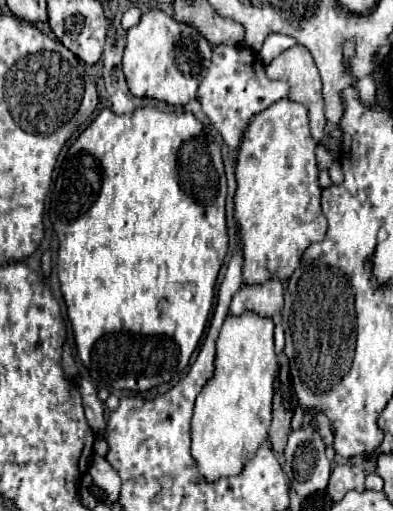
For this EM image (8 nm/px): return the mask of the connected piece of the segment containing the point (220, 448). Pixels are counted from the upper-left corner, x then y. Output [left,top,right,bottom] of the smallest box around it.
[191,312,277,482]

